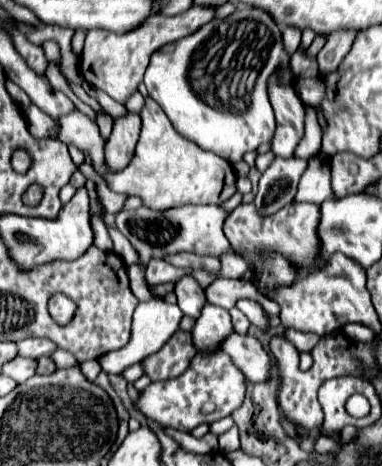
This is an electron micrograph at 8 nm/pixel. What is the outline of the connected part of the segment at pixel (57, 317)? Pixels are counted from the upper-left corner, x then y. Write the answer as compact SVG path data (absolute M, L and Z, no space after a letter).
M55 294L51 298L51 302L48 302L49 313L55 322L61 325L68 324L72 320L76 308L73 300L67 298L67 296L63 296L63 294Z

